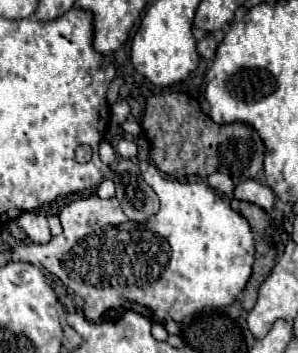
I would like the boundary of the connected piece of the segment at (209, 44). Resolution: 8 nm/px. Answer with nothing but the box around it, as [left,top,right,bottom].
[198,35,216,59]

